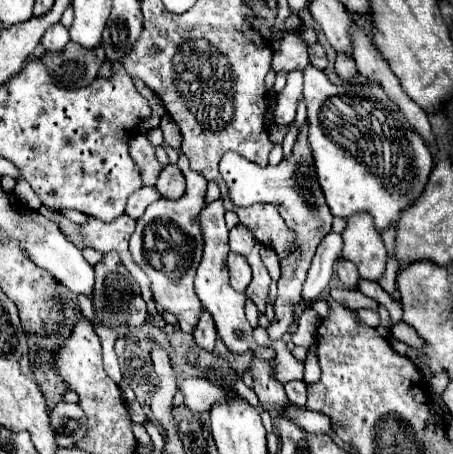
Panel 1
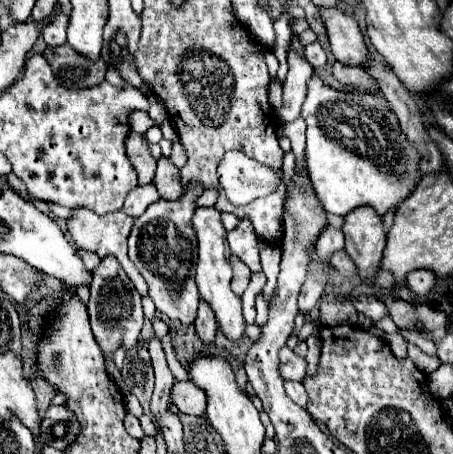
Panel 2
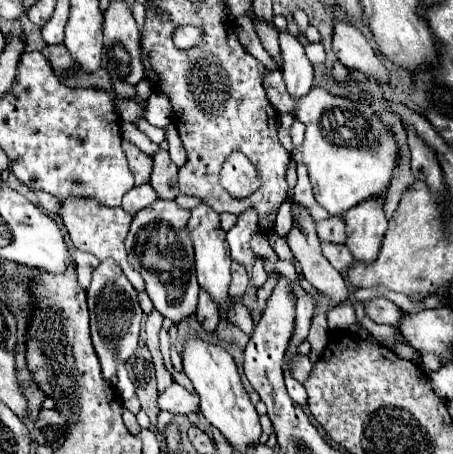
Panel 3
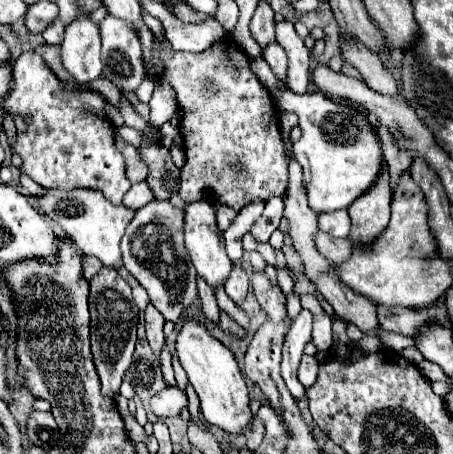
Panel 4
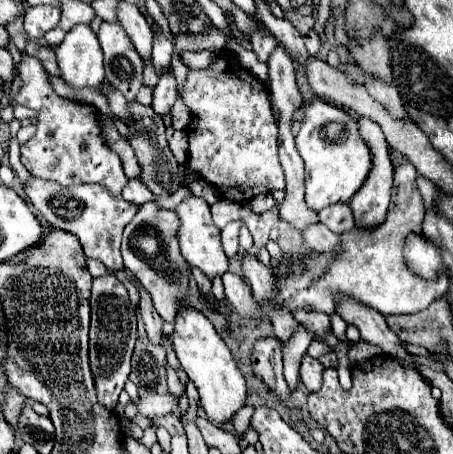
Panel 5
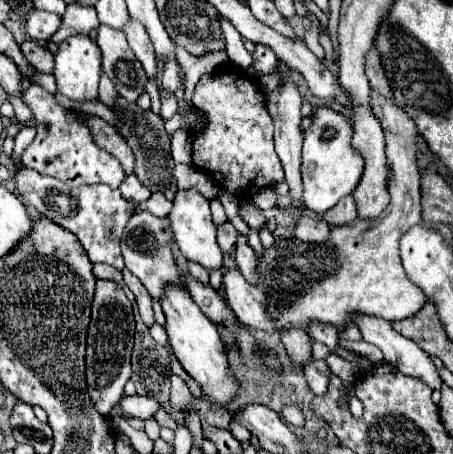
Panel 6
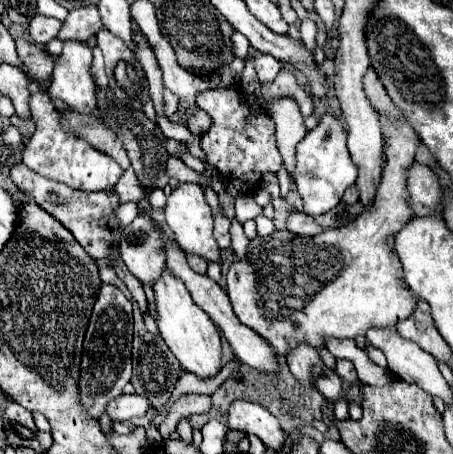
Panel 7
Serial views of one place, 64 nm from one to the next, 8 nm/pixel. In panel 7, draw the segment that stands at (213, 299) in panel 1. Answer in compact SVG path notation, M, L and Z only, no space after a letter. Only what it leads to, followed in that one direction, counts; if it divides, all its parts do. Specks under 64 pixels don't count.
M180 184L176 190L172 190L166 206L166 222L174 232L174 240L186 254L198 254L206 262L220 262L220 248L212 238L212 212L200 186Z

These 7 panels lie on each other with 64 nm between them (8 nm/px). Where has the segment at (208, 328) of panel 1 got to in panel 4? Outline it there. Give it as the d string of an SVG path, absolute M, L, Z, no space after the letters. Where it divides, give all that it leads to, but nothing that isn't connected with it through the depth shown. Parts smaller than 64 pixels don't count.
M198 280L198 296L202 300L202 314L204 314L204 318L208 318L212 324L218 324L220 308L216 304L214 292L208 288L208 284L204 284L204 280Z

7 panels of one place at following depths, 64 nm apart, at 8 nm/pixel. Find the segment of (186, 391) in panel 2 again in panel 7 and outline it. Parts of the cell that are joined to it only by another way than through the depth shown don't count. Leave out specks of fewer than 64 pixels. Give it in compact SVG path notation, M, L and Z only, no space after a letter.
M132 394L132 396L118 396L116 400L112 400L112 404L108 404L108 416L112 420L120 420L120 422L128 422L130 418L136 418L136 416L144 416L150 408L150 402L148 398L144 400L144 396L138 396L138 394Z

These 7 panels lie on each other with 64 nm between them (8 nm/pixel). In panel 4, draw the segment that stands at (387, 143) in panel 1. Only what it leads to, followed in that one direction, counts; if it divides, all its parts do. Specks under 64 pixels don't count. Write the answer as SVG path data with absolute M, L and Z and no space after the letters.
M252 58L252 70L258 80L270 92L280 112L294 112L302 128L302 138L292 144L292 154L304 168L304 184L308 188L308 204L314 212L334 212L348 208L358 196L368 192L382 174L382 148L380 136L372 130L368 114L364 110L338 104L322 92L294 94L280 86L278 76L266 64L264 58Z

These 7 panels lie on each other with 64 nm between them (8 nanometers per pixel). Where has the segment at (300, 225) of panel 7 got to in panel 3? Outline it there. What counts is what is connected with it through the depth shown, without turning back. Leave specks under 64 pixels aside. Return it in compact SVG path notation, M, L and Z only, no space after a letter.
M322 244L322 252L324 252L324 256L330 260L330 264L338 270L338 272L346 272L350 266L352 266L352 262L354 262L354 258L352 258L352 254L348 252L348 248L342 244L342 246L336 246L336 244Z

